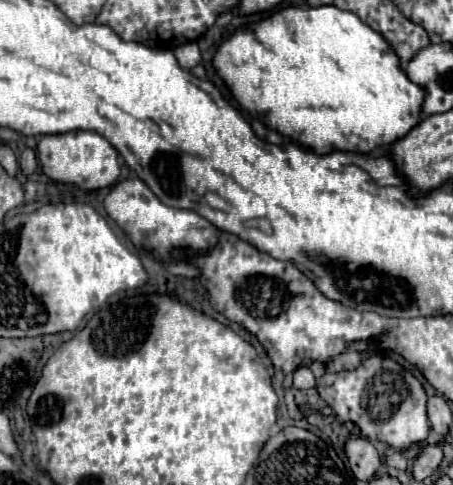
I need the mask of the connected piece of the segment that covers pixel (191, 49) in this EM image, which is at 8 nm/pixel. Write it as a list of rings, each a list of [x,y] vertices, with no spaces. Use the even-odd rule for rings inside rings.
[[[185,43],[185,45],[177,47],[173,53],[183,69],[193,69],[201,61],[201,53],[199,53],[197,43]]]

